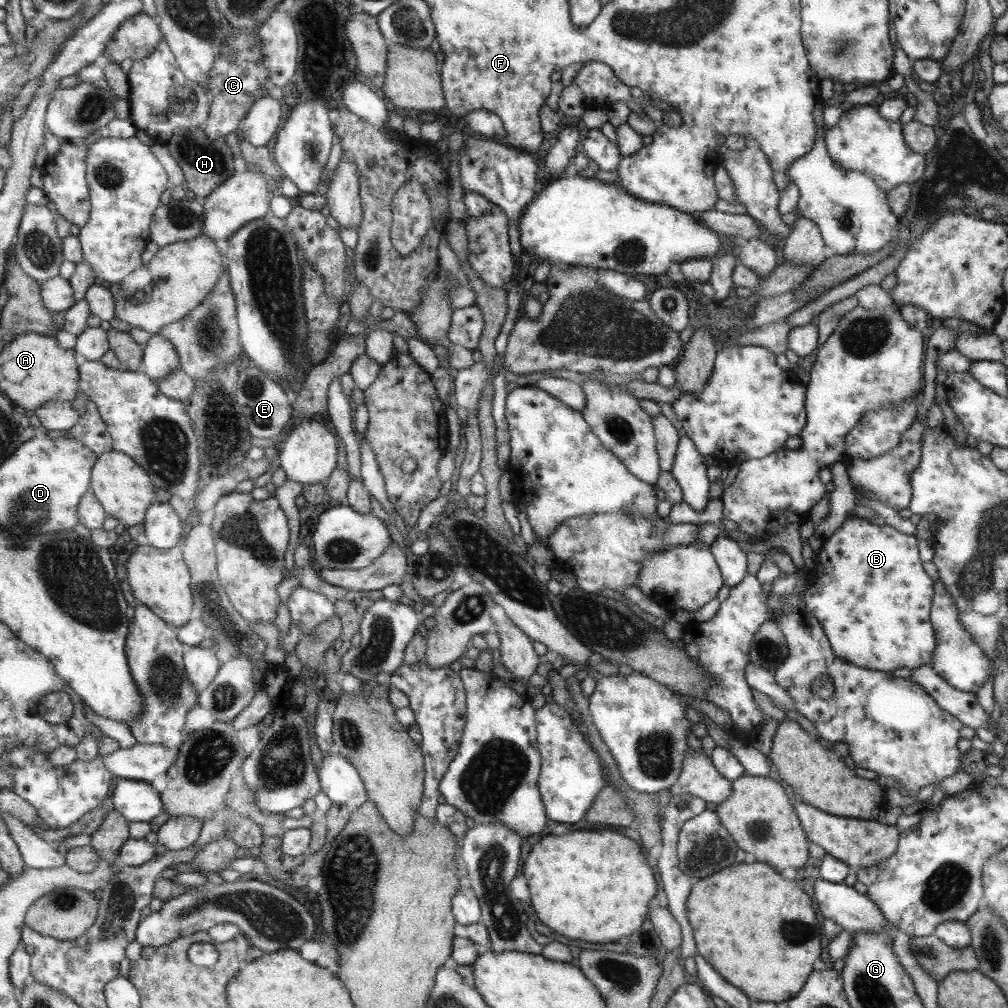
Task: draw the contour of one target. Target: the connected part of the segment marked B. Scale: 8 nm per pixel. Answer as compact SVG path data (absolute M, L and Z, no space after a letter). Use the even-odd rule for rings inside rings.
M854 516L832 537L822 539L817 564L804 575L807 590L801 595L823 624L838 659L883 673L932 663L938 642L930 624L935 584L922 568L916 538L912 548L910 538L894 530L882 532L880 526Z

